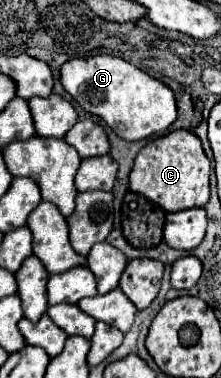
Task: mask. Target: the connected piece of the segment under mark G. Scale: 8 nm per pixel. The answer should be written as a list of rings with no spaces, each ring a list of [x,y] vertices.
[[[117,56],[67,60],[61,66],[61,84],[85,112],[105,120],[127,142],[161,136],[177,120],[177,104],[171,88]]]

